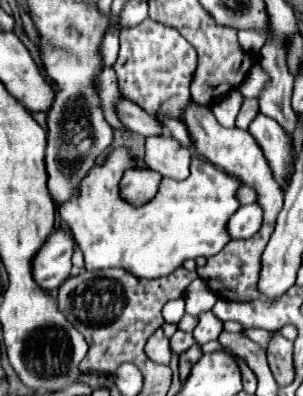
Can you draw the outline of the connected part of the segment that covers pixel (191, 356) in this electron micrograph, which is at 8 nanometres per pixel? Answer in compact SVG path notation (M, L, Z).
M195 343L191 349L187 349L185 353L181 353L181 359L179 359L181 379L187 379L187 375L189 375L189 371L191 371L193 363L195 363L195 361L199 361L199 359L201 359L201 355L203 355L203 351L201 351L201 345L199 345L199 343Z

